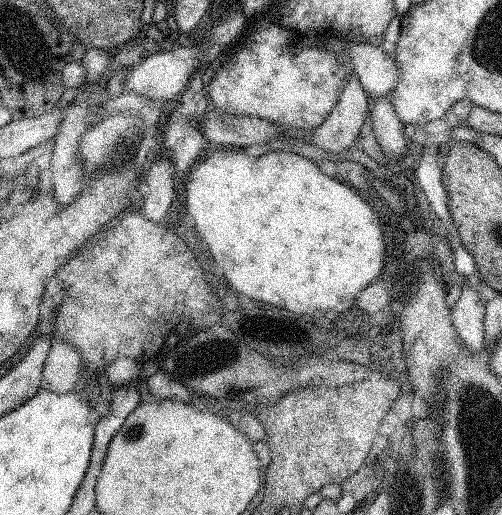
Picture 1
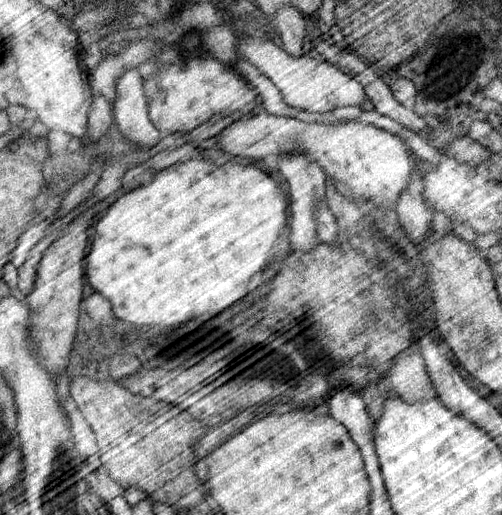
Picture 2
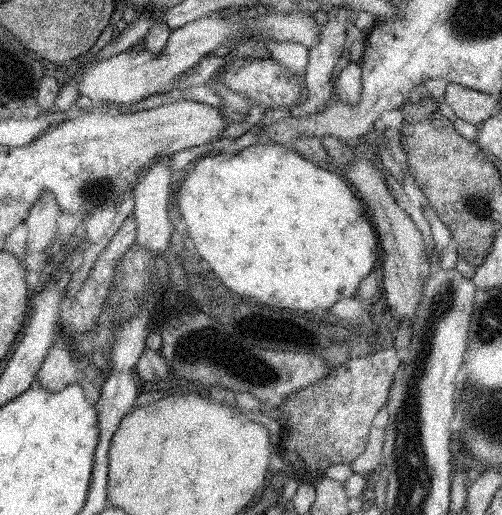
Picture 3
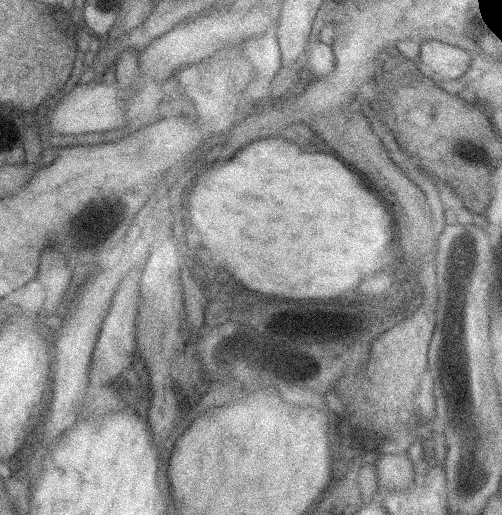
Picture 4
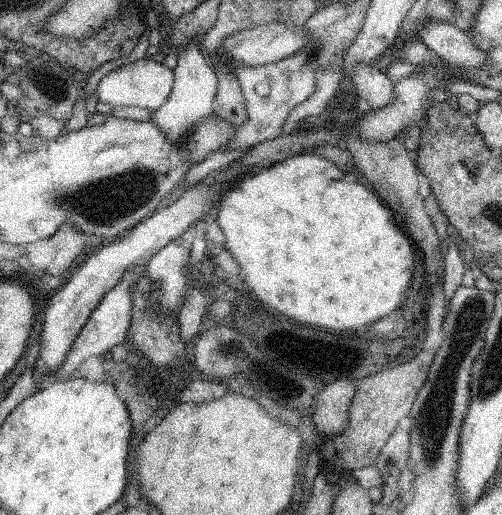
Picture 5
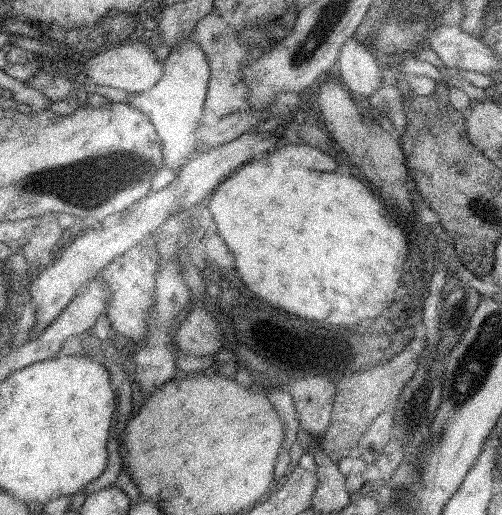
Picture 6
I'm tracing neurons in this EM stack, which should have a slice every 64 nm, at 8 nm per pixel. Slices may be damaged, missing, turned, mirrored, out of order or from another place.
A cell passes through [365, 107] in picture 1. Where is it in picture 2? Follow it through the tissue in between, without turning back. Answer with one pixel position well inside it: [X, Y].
[131, 118]

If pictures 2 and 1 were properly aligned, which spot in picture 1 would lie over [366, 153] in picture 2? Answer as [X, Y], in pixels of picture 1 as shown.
[111, 139]

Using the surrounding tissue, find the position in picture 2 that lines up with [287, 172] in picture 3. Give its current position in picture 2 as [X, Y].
[170, 187]

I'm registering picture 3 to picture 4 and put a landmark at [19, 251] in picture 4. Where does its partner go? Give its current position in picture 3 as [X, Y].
[11, 200]

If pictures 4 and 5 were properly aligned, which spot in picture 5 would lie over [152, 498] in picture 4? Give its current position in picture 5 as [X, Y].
[110, 478]

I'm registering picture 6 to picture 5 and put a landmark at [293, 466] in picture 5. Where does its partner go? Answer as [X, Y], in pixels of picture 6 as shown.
[272, 456]

